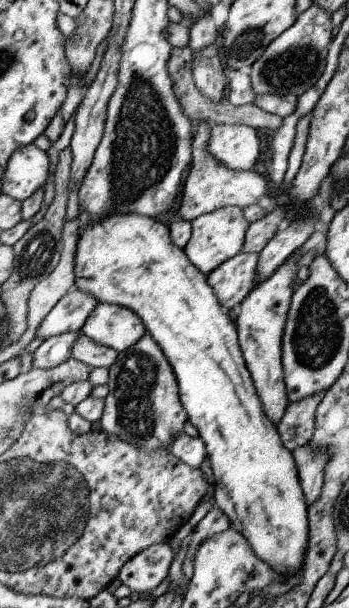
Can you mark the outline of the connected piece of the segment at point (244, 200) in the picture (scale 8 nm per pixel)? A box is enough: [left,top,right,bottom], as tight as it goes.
[176,121,267,222]

